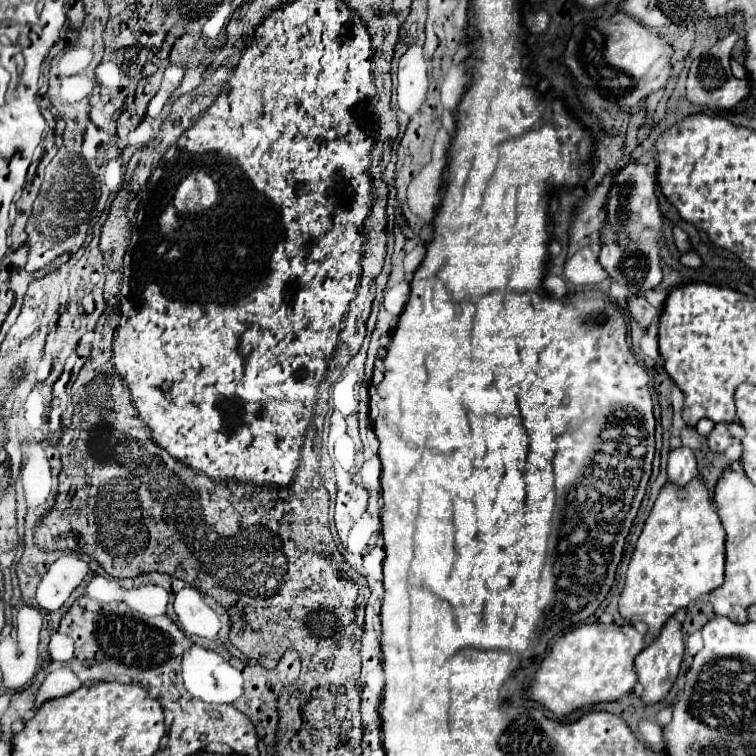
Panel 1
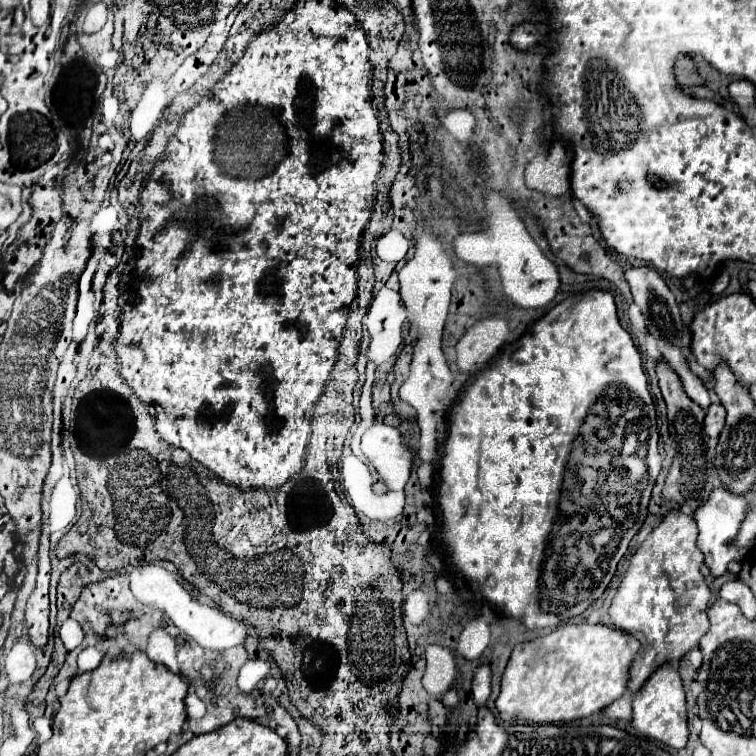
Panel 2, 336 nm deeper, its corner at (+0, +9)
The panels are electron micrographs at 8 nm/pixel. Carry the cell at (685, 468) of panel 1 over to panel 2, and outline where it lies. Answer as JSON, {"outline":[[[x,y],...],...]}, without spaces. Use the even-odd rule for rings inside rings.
{"outline":[[[714,488],[714,492],[710,492],[708,500],[704,500],[696,508],[694,520],[700,530],[696,546],[706,556],[706,566],[712,570],[712,576],[722,576],[730,562],[742,562],[744,556],[750,552],[750,548],[738,548],[734,544],[734,540],[738,538],[738,528],[742,526],[742,520],[746,518],[746,510],[748,510],[746,498],[728,496],[728,492],[722,488]]]}

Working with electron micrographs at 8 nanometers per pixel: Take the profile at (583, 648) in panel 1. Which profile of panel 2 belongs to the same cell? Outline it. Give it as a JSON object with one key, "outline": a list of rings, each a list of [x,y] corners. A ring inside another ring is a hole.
{"outline":[[[566,624],[552,634],[518,644],[506,664],[496,708],[504,724],[512,722],[572,722],[604,710],[628,686],[638,640],[618,628]]]}

